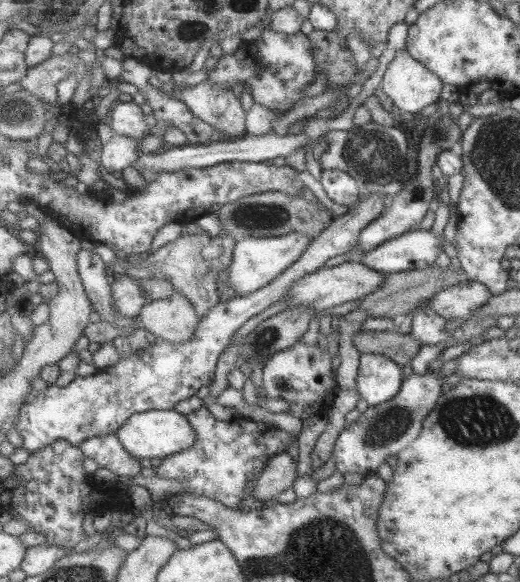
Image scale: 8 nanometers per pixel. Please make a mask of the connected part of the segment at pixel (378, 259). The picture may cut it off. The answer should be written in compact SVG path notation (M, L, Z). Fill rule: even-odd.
M408 230L366 250L360 262L385 275L428 268L433 266L443 243L443 237L436 237L430 230Z

